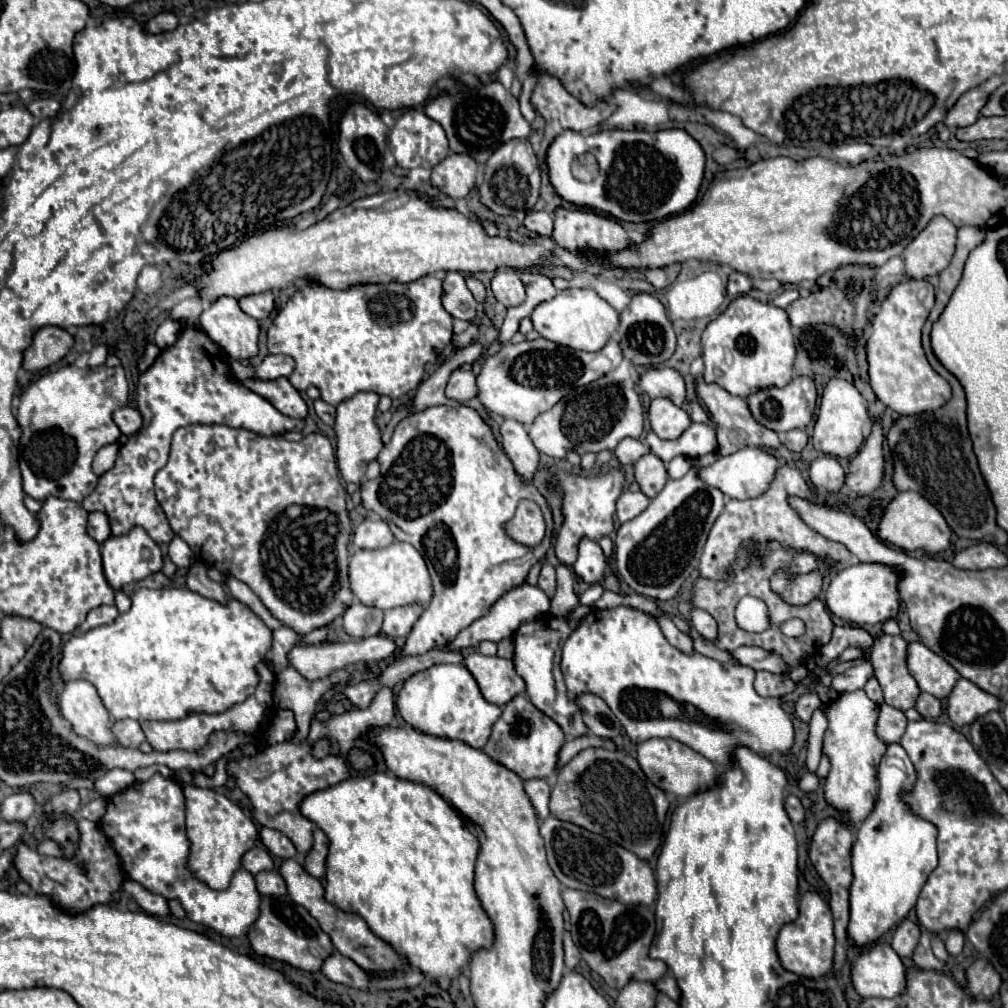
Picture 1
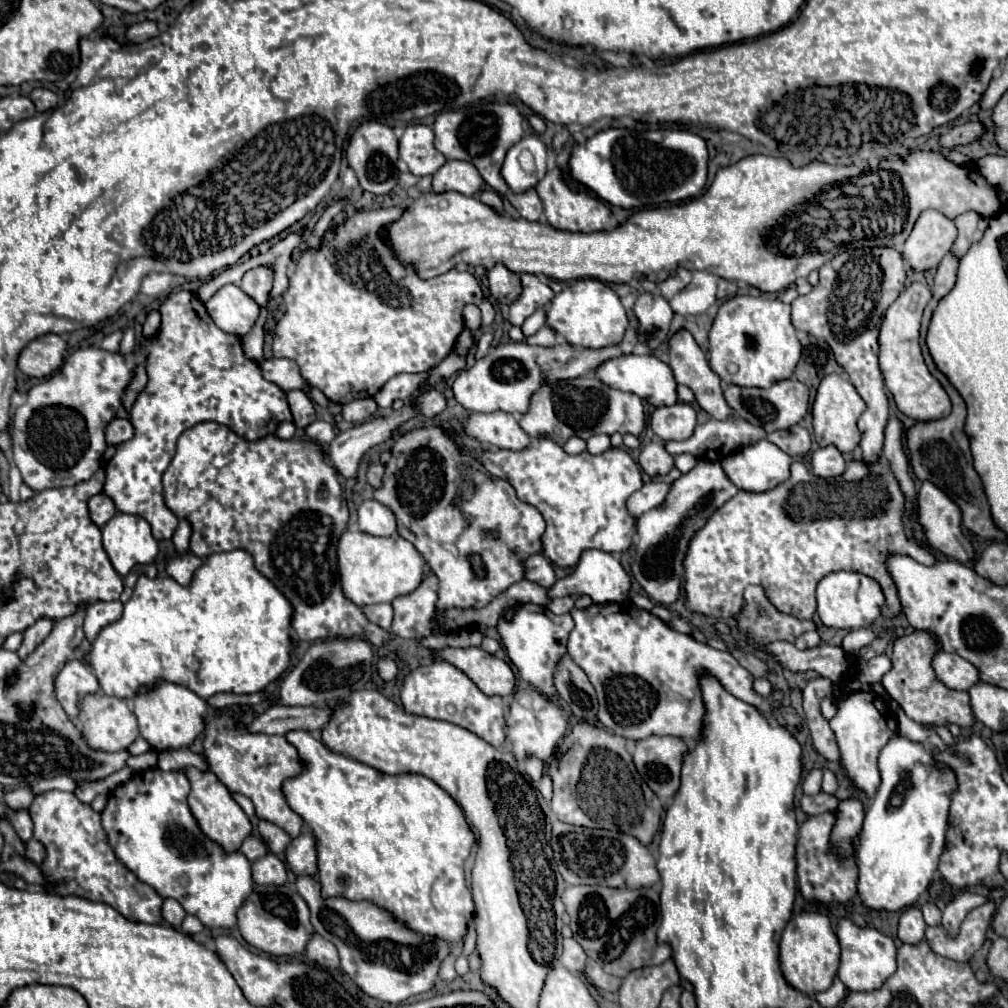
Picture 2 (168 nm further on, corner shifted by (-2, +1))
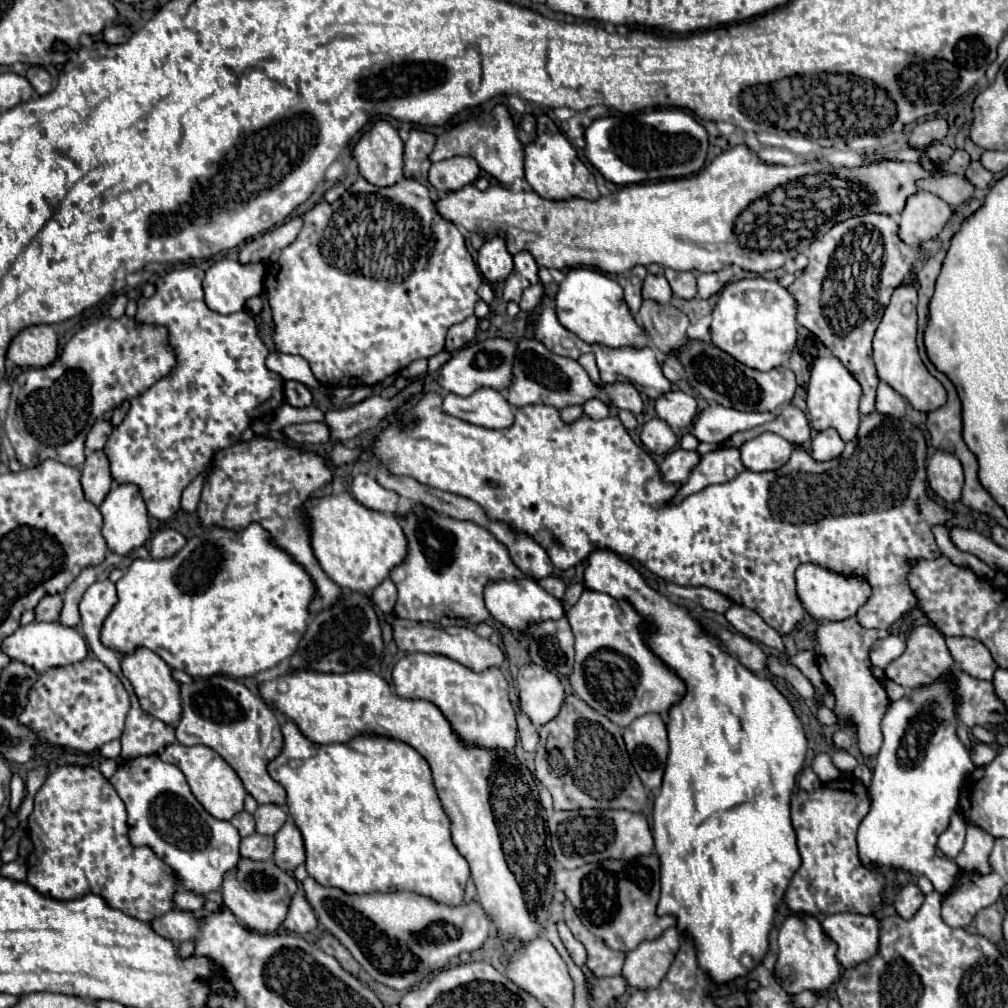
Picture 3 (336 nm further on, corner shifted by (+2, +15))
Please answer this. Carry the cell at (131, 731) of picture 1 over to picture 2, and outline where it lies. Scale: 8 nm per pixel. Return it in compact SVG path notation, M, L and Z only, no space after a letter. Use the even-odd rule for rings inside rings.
M96 693L96 695L88 695L82 701L82 709L80 715L74 719L74 723L78 723L84 731L84 737L88 741L88 745L92 749L102 749L102 751L120 751L120 749L128 749L136 737L140 735L138 731L138 721L136 715L132 713L130 705L124 699L116 699L116 697L108 697L104 693Z

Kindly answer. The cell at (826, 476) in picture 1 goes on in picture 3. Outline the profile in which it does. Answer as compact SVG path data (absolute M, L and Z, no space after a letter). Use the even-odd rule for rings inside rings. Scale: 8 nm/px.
M826 429L816 433L812 439L812 457L816 461L830 461L844 451L844 441L840 439L836 429Z

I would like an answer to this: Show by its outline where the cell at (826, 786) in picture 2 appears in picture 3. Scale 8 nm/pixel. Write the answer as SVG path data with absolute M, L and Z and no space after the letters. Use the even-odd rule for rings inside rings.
M836 751L832 755L832 759L834 759L834 765L844 773L852 773L856 769L856 765L858 765L858 761L846 751Z

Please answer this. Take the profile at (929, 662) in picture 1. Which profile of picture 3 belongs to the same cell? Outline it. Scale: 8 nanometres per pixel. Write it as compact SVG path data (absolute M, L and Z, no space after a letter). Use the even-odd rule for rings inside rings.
M946 637L946 645L948 645L954 661L958 661L960 667L968 675L972 675L976 679L992 681L998 665L992 659L992 655L984 643L980 643L976 639L968 639L968 637Z

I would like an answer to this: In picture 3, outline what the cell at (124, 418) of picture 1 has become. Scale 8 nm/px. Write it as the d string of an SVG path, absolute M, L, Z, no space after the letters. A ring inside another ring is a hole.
M98 419L98 421L92 425L90 433L86 435L86 449L90 449L90 451L104 449L104 445L106 445L110 433L112 433L110 423L104 421L104 419Z

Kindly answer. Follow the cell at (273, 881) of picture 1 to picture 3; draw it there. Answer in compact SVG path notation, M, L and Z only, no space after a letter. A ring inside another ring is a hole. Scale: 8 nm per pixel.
M252 833L250 837L244 837L240 841L240 855L254 859L254 861L266 861L274 855L274 837L266 837L260 833Z

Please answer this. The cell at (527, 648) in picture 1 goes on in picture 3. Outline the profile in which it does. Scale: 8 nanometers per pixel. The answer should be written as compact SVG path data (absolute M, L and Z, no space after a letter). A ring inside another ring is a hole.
M522 577L522 579L500 579L500 581L488 581L484 587L484 601L486 601L486 609L490 611L490 615L504 623L510 631L514 631L516 635L520 635L526 625L530 621L544 621L544 619L558 619L564 615L562 605L556 597L552 597L550 593L546 593L534 579L530 577Z

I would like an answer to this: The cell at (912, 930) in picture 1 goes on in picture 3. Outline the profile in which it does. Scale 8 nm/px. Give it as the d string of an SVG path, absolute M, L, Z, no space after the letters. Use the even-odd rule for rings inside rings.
M908 883L908 885L898 893L894 905L896 905L896 911L898 911L900 917L910 919L910 917L914 917L914 913L920 909L922 901L924 901L924 893L918 889L918 885L916 885L916 883Z

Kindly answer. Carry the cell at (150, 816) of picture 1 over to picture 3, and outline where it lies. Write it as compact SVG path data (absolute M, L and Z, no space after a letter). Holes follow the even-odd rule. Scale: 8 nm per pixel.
M158 755L148 757L136 757L118 767L118 771L112 775L110 783L116 787L120 799L126 805L128 813L128 827L130 827L130 841L134 845L146 845L150 847L166 865L174 869L174 873L180 879L180 887L206 895L208 891L218 891L222 887L222 877L228 869L232 869L240 861L240 835L230 825L230 821L220 821L212 817L192 795L184 773L170 763L164 763Z

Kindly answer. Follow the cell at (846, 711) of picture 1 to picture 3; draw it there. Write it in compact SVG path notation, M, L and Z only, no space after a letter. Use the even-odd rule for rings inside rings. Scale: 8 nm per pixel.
M856 617L844 619L844 621L820 621L816 627L816 661L820 667L820 673L828 685L828 689L836 697L836 709L838 723L846 727L846 721L854 721L858 725L856 739L860 745L860 751L866 757L874 757L882 745L882 731L880 721L890 705L890 699L882 687L882 683L872 675L872 665L868 659L870 647L874 641L888 637L890 631L884 629L866 629L858 623Z

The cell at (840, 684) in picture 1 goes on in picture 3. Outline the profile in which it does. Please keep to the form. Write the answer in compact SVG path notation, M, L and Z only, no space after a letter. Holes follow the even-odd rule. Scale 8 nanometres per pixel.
M888 635L886 639L880 639L874 643L872 651L870 651L870 661L874 667L886 669L888 663L892 663L894 659L898 659L906 649L906 641L902 637L896 635Z

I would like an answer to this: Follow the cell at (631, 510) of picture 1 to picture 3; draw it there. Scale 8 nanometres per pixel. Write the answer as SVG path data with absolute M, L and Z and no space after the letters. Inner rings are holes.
M674 449L666 455L666 459L660 463L660 473L664 481L668 483L684 483L690 477L690 471L700 463L698 451L686 451L686 449Z

